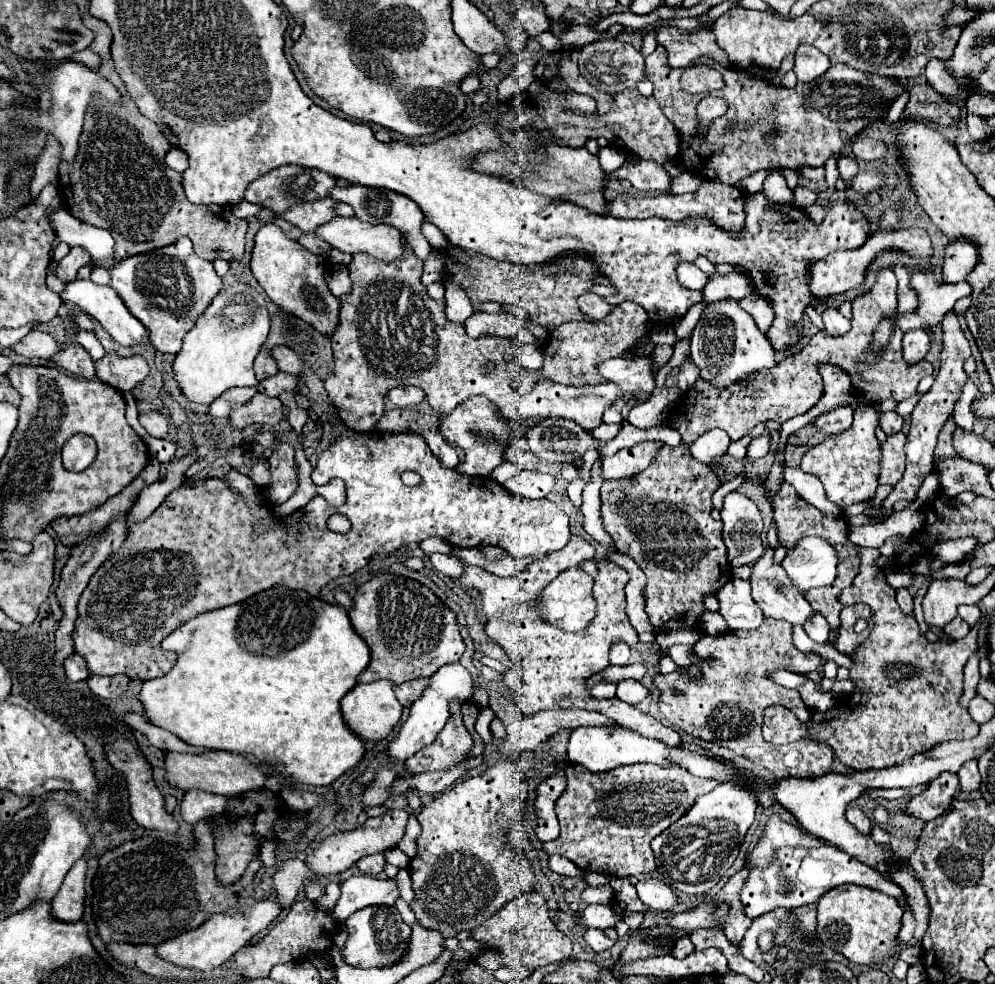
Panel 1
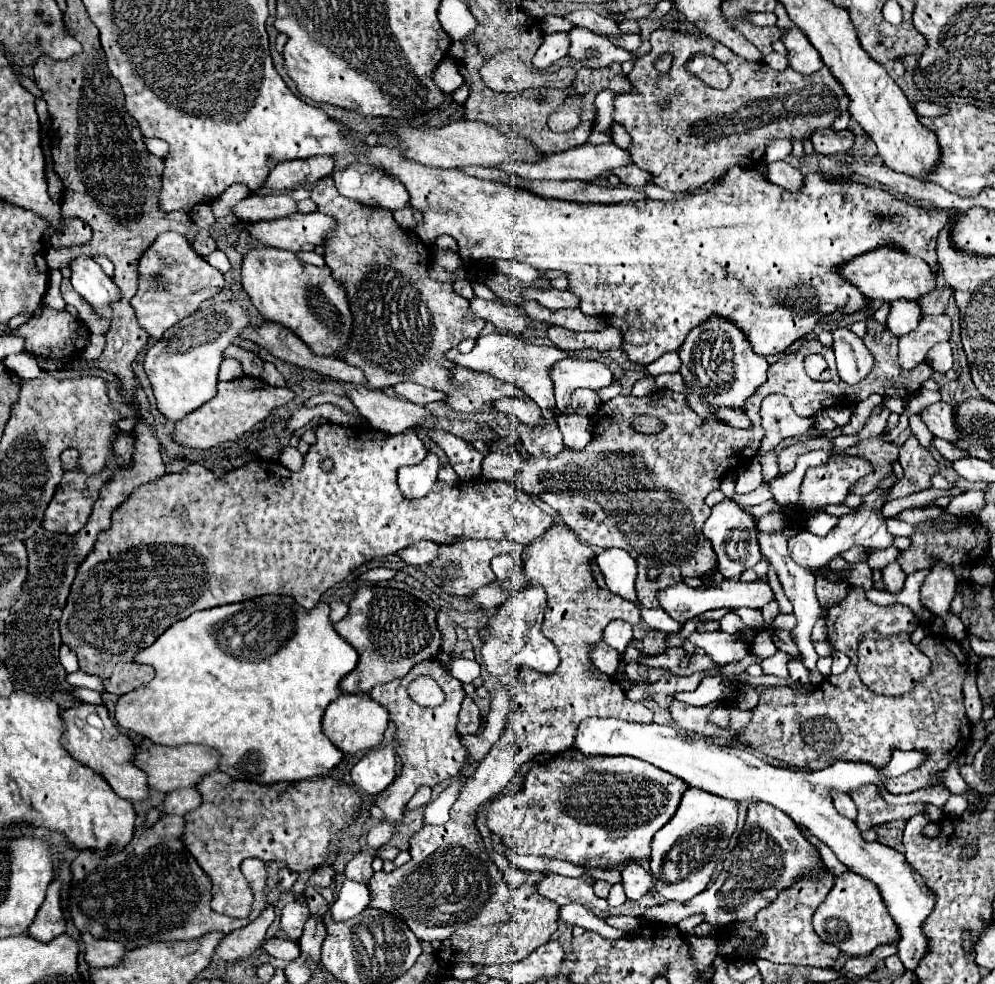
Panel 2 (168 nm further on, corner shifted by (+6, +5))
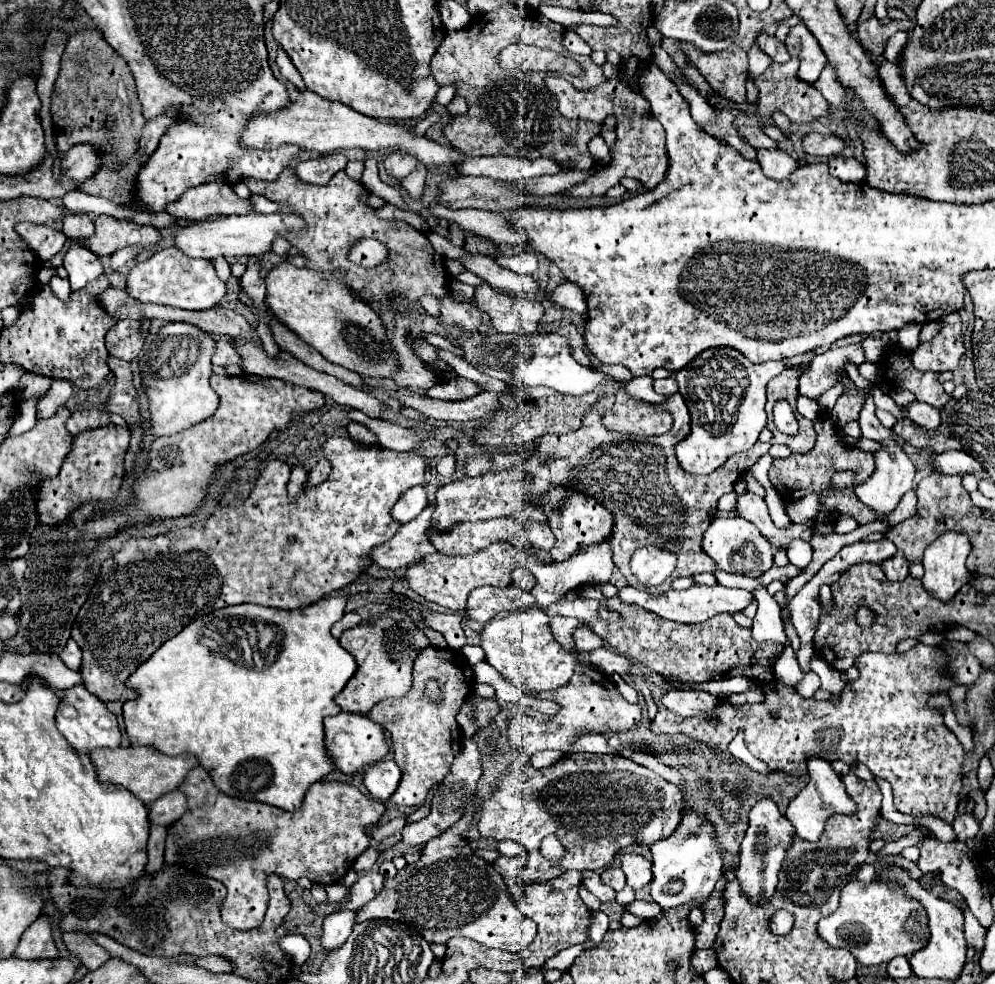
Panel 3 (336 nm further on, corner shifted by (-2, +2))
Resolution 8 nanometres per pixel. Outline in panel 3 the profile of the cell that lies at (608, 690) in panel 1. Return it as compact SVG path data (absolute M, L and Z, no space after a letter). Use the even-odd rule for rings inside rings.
M578 627L574 631L574 641L576 641L576 649L582 651L592 651L596 647L602 647L602 639L590 631L590 627Z

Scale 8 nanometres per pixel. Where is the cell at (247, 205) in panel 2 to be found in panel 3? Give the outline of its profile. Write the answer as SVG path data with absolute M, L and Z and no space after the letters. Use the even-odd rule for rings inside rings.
M196 185L166 205L166 213L182 221L206 221L222 215L246 215L254 209L248 199L236 197L230 185Z

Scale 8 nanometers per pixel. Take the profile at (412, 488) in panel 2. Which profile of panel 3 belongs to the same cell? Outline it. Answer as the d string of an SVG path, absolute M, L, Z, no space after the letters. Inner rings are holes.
M412 487L398 499L398 503L392 509L392 517L400 525L404 525L404 523L416 519L422 513L422 509L426 507L426 503L428 503L426 501L426 489L424 487Z

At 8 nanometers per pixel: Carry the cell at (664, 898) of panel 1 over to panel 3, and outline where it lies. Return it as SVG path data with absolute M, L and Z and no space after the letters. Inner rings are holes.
M624 853L622 855L622 871L626 875L626 883L632 889L642 889L652 881L652 861L636 855L636 853Z

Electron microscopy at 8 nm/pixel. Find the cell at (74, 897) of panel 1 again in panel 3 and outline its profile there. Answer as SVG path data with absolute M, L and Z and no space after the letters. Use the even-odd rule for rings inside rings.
M38 917L20 937L20 943L14 951L18 959L54 959L58 957L58 949L54 945L50 933L48 917Z

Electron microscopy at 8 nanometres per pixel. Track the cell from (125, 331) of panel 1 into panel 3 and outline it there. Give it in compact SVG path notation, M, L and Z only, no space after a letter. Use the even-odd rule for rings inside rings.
M80 243L70 245L70 251L66 251L62 265L68 271L68 281L74 291L86 287L86 283L94 281L104 273L104 267L98 255L94 255L90 249L82 247Z

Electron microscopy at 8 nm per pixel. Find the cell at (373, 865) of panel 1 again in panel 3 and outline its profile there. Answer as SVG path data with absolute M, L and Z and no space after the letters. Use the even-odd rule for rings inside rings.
M366 871L358 877L358 881L350 887L350 897L346 901L346 905L340 905L340 911L356 911L360 907L364 907L368 901L372 901L380 889L382 889L382 883L384 883L384 877L376 871Z

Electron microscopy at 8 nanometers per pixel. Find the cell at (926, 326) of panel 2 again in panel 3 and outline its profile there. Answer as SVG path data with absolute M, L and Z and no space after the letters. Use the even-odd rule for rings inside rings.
M950 313L948 317L940 319L942 331L930 341L918 345L918 349L910 355L912 365L918 371L954 371L964 355L964 343L960 335L960 315Z

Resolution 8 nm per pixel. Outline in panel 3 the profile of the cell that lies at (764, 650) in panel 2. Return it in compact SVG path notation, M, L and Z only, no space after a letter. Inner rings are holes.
M878 520L876 523L868 523L868 525L860 525L856 527L852 533L846 533L846 535L838 535L838 533L814 533L812 539L810 539L810 545L814 549L814 555L812 555L812 561L806 569L800 571L800 575L796 575L788 585L786 585L786 601L790 601L820 569L822 565L832 559L842 547L846 545L852 545L852 543L858 543L862 541L866 535L870 533L880 533L888 531L888 525L884 520Z

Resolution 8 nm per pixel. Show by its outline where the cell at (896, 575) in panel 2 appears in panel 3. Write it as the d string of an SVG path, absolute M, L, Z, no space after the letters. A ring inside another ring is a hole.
M896 551L894 557L882 561L880 567L882 567L884 575L888 577L888 581L902 581L908 577L908 561L902 551Z

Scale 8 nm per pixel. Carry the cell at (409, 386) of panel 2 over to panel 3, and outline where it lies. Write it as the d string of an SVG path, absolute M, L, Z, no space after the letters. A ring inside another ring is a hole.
M456 377L450 381L438 383L426 391L428 397L444 399L444 401L462 401L462 399L470 399L478 393L482 393L482 387L470 379L464 379L464 377Z

